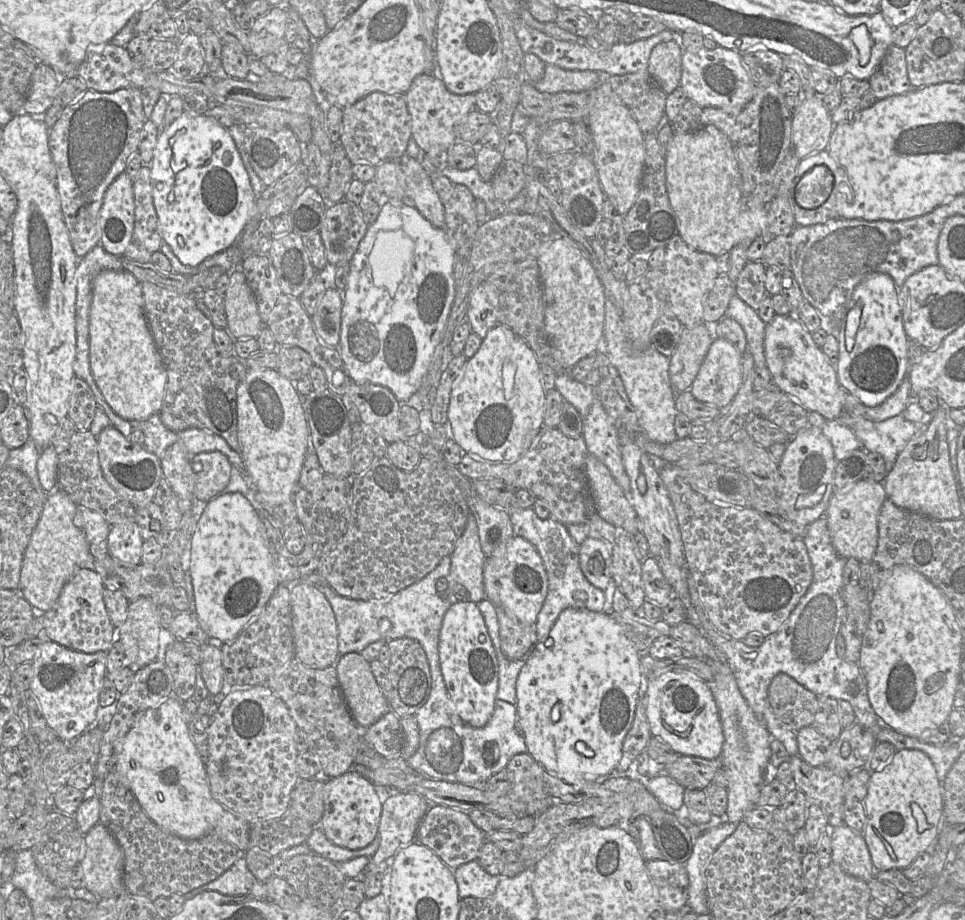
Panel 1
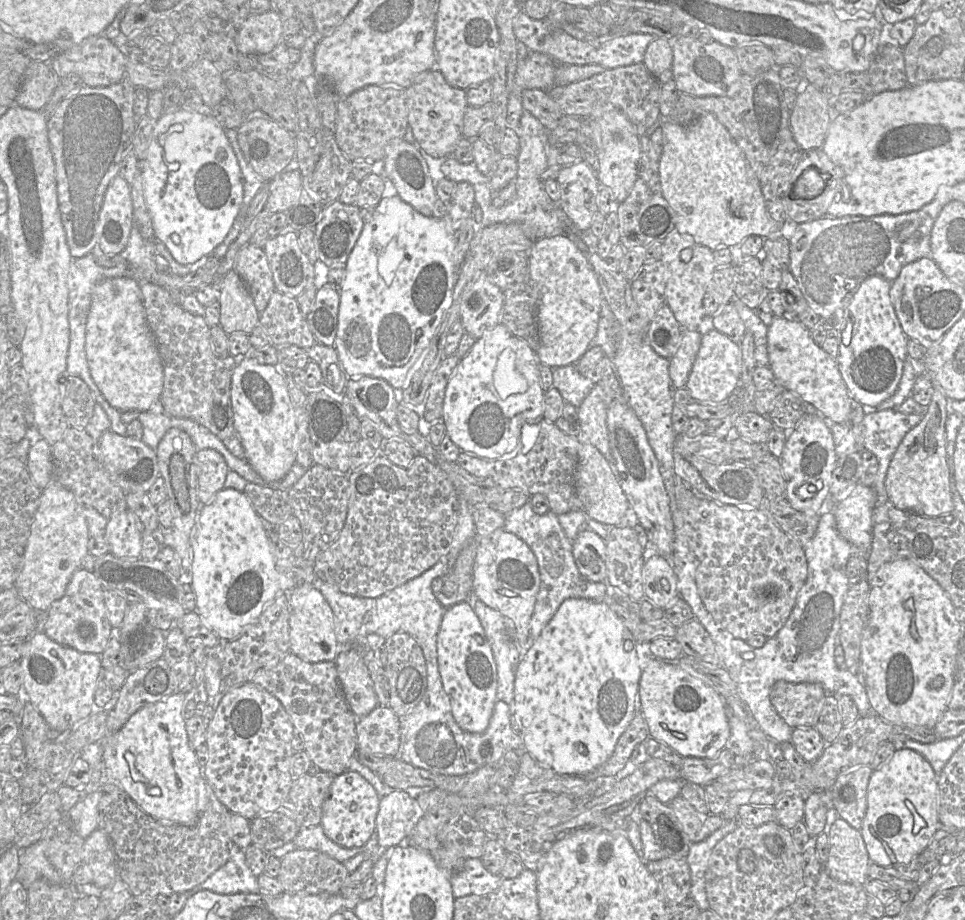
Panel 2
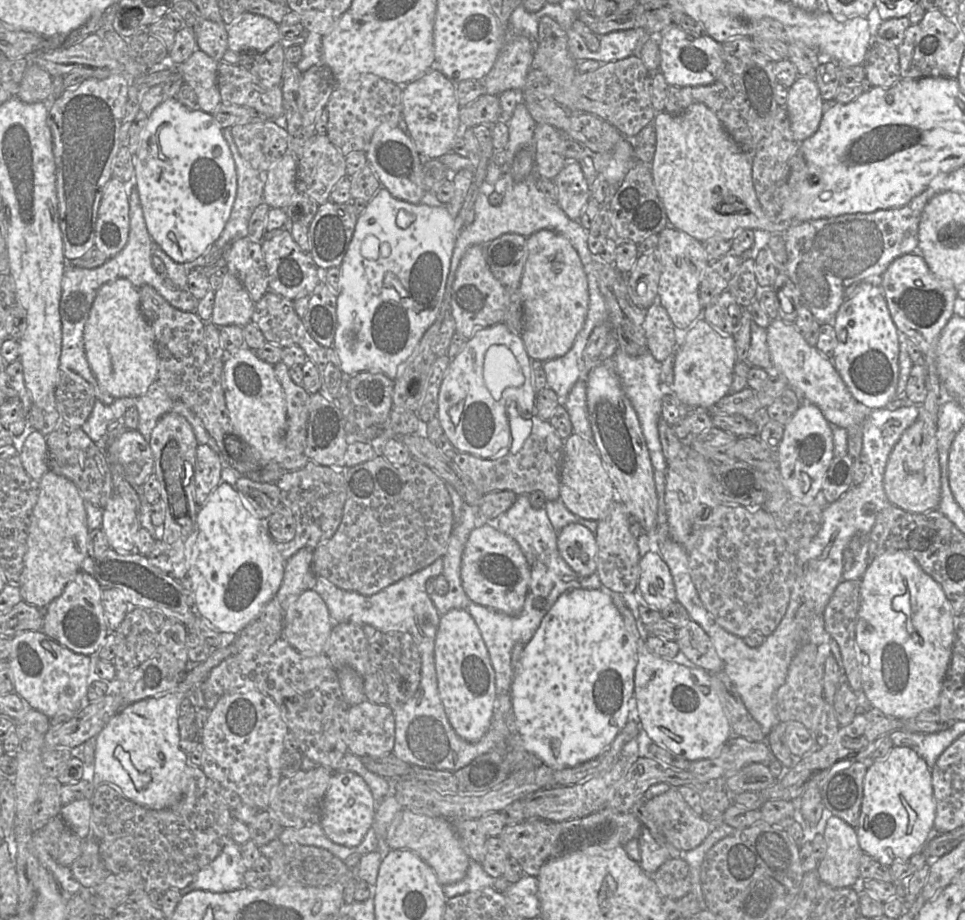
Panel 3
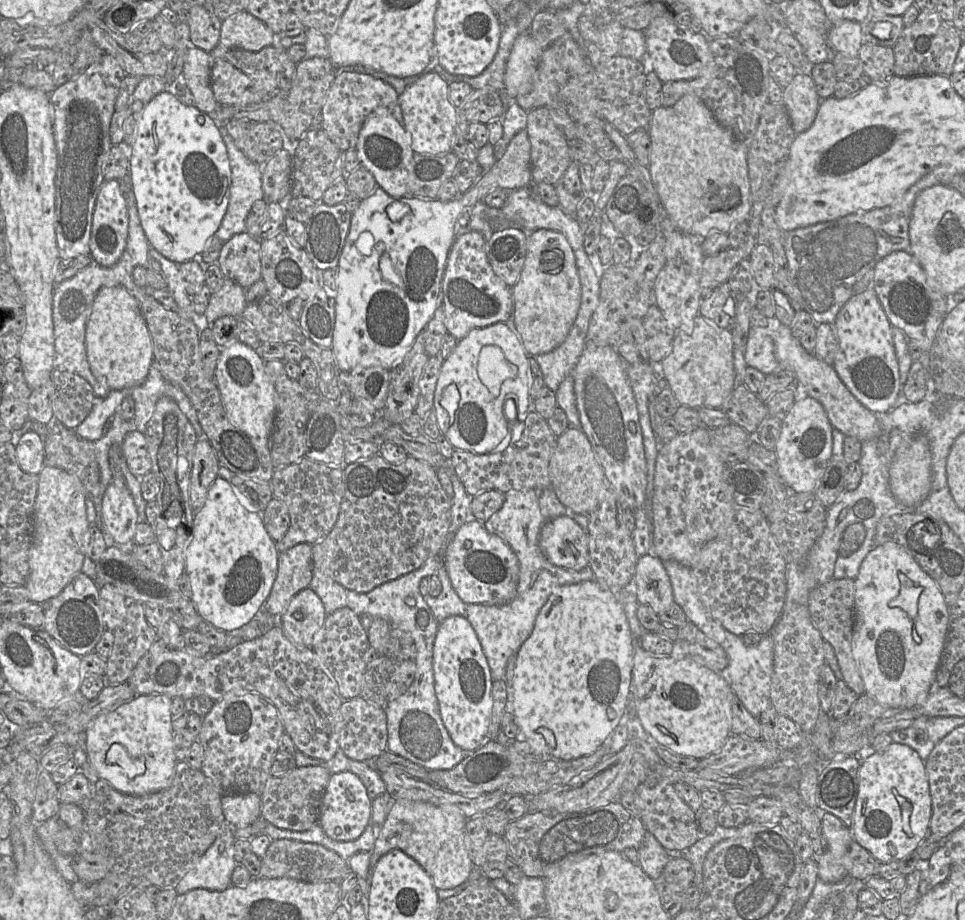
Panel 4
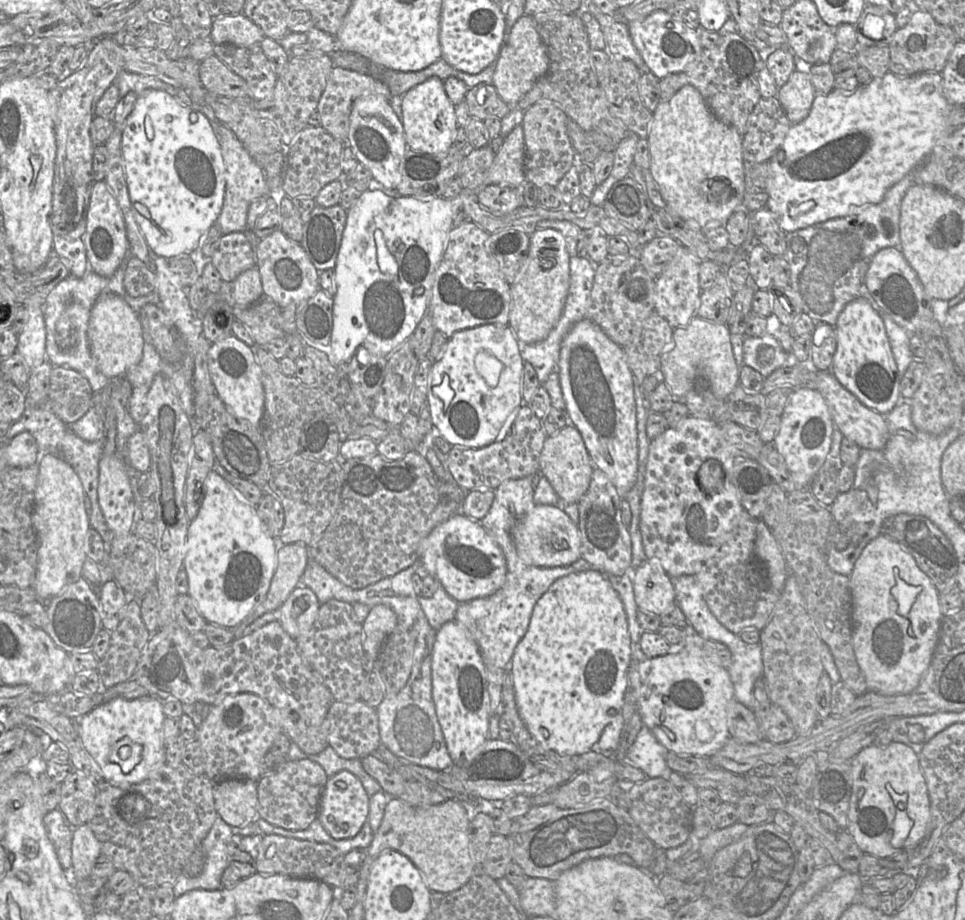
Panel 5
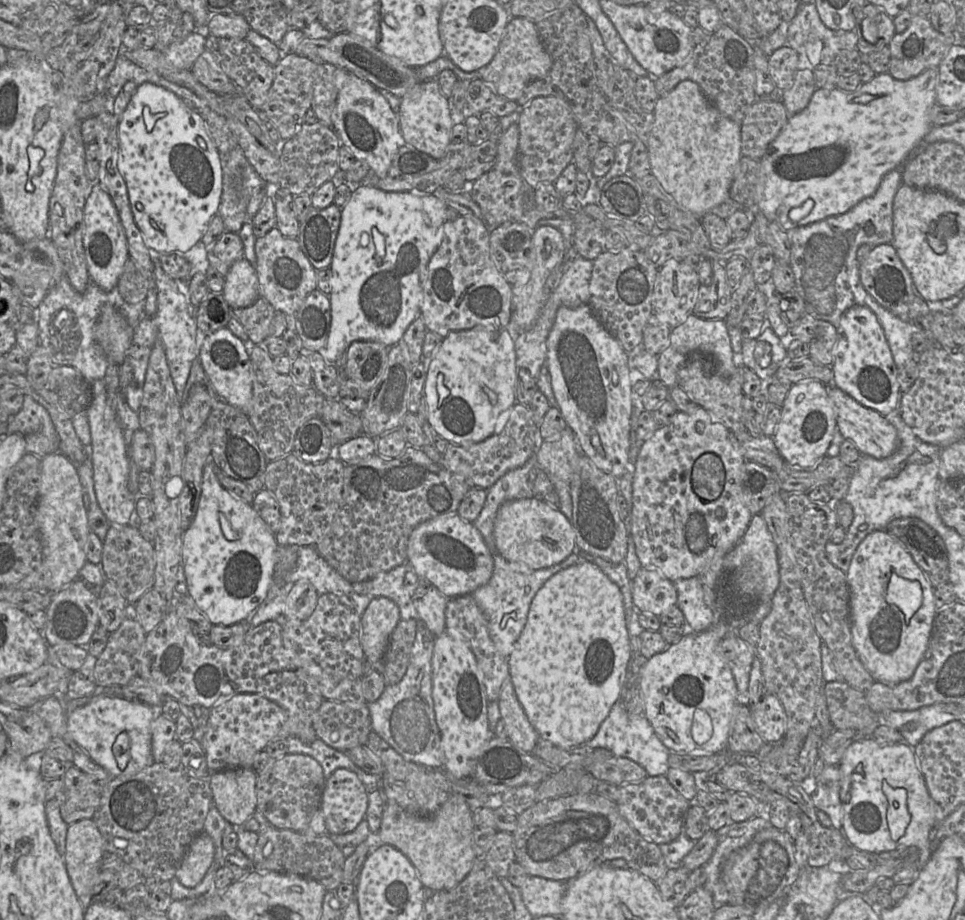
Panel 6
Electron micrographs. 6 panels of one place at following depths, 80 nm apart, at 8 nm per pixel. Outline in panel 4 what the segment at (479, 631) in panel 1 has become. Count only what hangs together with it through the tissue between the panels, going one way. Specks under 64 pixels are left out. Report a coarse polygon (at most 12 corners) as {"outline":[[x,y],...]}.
{"outline":[[465,616],[439,623],[433,675],[451,740],[489,733],[494,680]]}

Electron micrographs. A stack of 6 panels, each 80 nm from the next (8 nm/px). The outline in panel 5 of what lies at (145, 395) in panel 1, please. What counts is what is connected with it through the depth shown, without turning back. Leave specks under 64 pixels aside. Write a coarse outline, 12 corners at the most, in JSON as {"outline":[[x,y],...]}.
{"outline":[[101,295],[88,339],[109,379],[141,361],[139,315],[118,295]]}

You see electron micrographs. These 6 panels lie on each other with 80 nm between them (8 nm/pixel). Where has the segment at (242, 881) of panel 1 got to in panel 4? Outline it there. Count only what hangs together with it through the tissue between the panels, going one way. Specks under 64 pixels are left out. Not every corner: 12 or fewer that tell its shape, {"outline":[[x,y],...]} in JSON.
{"outline":[[233,827],[214,843],[176,886],[177,894],[230,887],[239,864]]}

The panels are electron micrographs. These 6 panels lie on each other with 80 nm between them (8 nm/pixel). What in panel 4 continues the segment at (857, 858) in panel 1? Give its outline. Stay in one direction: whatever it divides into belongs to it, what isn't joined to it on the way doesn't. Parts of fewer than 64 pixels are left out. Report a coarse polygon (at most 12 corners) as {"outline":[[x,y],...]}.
{"outline":[[826,812],[818,878],[836,883],[849,877],[844,856],[851,829]]}

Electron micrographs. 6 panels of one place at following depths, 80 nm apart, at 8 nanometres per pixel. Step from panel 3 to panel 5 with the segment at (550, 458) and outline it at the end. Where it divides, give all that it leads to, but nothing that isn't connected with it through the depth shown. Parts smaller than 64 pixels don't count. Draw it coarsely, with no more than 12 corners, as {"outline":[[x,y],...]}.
{"outline":[[522,404],[502,441],[452,446],[467,492],[540,472],[542,421]]}

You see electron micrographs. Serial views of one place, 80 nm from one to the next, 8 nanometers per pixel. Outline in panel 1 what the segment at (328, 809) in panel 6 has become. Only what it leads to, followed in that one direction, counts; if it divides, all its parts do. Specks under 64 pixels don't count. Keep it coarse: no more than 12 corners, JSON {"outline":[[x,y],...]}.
{"outline":[[353,767],[328,779],[319,827],[339,847],[378,835],[382,804]]}

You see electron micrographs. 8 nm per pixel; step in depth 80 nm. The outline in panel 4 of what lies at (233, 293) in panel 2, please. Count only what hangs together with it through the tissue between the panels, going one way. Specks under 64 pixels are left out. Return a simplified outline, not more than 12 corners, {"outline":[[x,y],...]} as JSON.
{"outline":[[224,278],[212,293],[208,324],[223,316],[241,318],[245,289]]}

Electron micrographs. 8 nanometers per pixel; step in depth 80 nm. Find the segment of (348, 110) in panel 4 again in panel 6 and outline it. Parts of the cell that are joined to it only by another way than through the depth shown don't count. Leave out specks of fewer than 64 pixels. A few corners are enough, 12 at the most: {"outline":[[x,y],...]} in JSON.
{"outline":[[330,63],[316,70],[312,109],[332,127],[339,90],[348,71]]}

